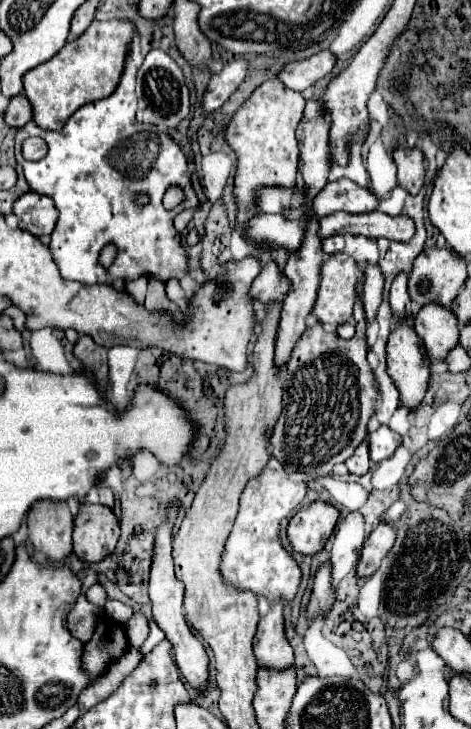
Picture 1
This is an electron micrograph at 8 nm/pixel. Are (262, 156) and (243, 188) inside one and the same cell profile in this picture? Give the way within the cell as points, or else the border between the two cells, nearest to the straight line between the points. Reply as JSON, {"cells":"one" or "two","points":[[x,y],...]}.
{"cells":"one","points":[[249,169]]}

